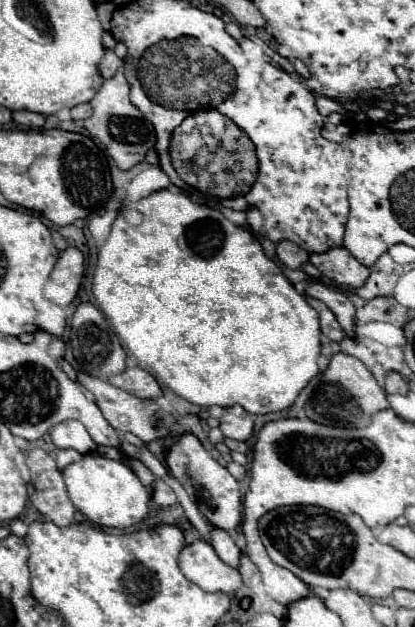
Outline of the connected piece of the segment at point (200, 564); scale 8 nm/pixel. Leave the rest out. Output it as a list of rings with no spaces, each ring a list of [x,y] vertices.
[[[206,539],[194,541],[182,549],[180,569],[186,579],[210,593],[234,593],[242,587],[240,573],[234,567],[226,565]]]

